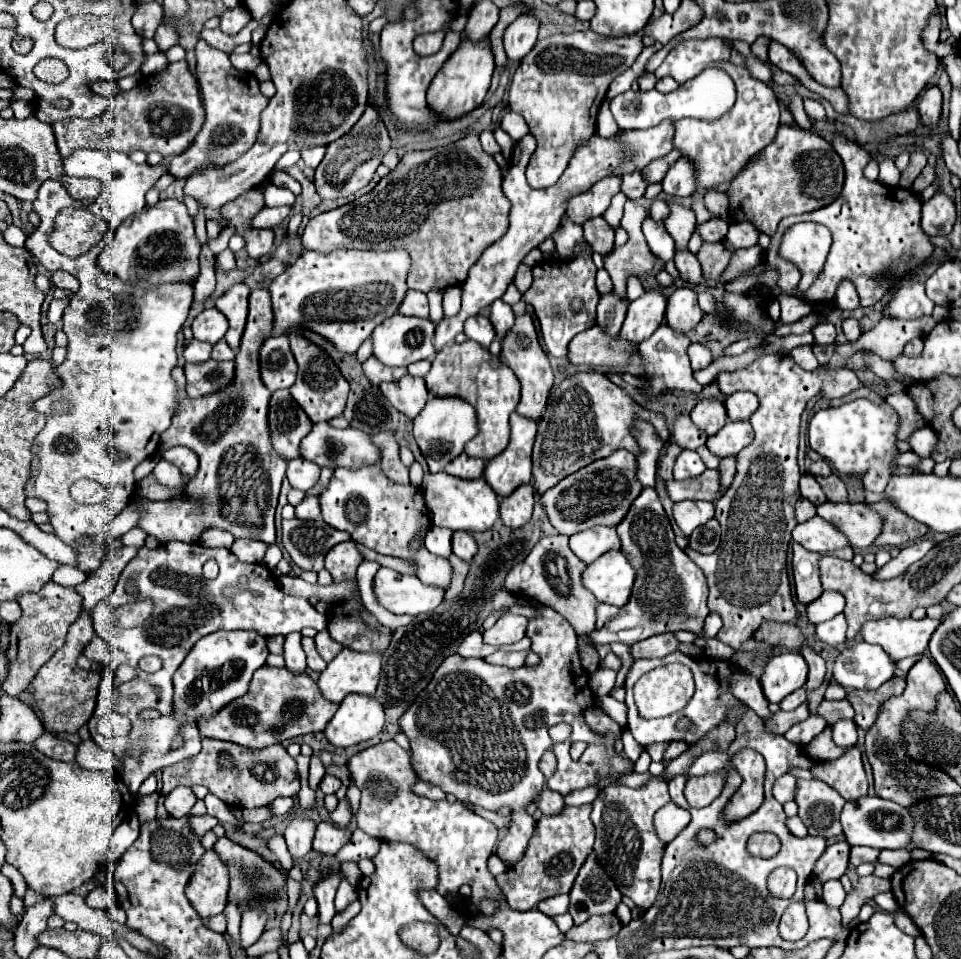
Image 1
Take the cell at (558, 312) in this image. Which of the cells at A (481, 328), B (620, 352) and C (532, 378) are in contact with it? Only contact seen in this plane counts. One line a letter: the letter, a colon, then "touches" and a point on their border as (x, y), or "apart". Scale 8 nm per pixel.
A: apart
B: touches (574, 338)
C: touches (545, 349)

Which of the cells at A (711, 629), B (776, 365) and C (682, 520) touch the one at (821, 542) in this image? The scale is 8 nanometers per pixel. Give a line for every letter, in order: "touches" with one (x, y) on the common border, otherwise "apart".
A: apart
B: touches (792, 532)
C: apart

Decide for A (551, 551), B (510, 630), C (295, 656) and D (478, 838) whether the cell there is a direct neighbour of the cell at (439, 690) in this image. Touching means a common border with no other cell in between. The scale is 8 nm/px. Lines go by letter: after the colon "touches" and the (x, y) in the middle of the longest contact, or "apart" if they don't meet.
A: touches (562, 617)
B: touches (526, 626)
C: apart
D: touches (412, 766)

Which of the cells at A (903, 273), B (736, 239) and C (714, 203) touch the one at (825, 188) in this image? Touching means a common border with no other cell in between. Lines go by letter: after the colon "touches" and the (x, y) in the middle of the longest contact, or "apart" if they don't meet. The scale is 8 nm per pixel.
A: touches (825, 205)
B: touches (749, 222)
C: touches (728, 202)

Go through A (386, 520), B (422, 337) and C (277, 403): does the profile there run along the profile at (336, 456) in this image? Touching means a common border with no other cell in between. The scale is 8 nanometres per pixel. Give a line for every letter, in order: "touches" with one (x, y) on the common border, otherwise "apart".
A: touches (356, 468)
B: apart
C: touches (302, 439)

